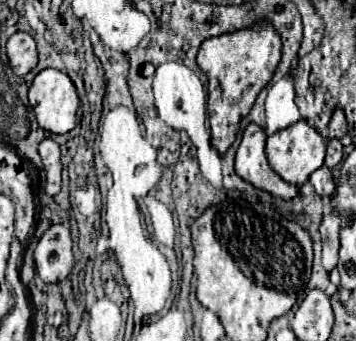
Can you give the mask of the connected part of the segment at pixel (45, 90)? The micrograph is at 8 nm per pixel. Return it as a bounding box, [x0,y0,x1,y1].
[29,69,79,133]

